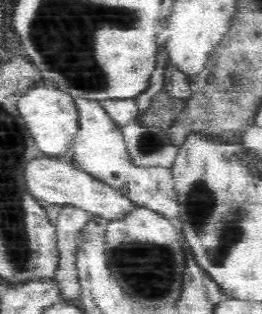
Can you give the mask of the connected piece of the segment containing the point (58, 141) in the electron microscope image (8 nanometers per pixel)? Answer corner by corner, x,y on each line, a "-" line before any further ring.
37,85
30,87
24,95
18,99
18,110
24,119
29,133
33,136
35,145
44,153
45,156
55,158
61,155
62,158
68,157
72,142
80,130
81,115
76,100
57,87
47,87
47,85

